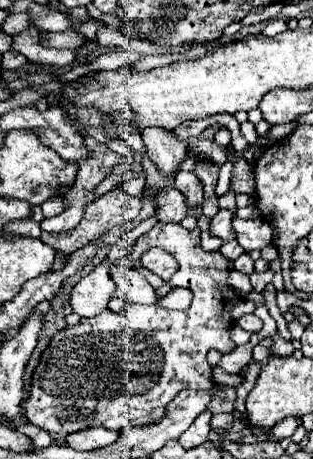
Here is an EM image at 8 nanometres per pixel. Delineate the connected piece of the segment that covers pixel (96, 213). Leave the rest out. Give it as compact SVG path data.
M113 188L113 190L109 190L109 192L103 194L103 196L99 196L95 202L91 202L91 204L87 206L87 210L85 210L85 220L81 220L81 224L79 224L75 230L63 232L63 234L47 234L47 232L43 232L43 234L41 234L41 240L43 240L45 244L49 244L51 248L59 250L59 252L71 254L71 252L83 248L83 246L87 246L91 240L97 240L99 236L107 234L111 228L121 226L121 224L125 224L125 222L129 222L129 220L135 220L135 218L139 216L139 212L141 212L141 198L133 198L133 196L125 194L125 192L119 190L119 188Z

